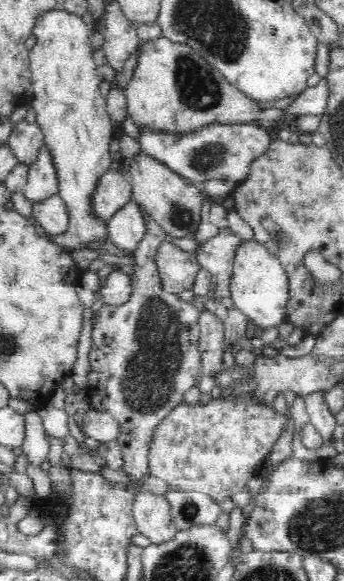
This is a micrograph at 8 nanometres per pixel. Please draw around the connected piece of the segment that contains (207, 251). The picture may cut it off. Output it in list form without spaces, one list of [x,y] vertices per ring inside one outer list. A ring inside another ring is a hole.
[[[229,227],[220,228],[218,235],[200,244],[195,251],[201,268],[212,274],[212,294],[220,300],[229,297],[227,285],[233,271],[236,249],[242,241]]]

